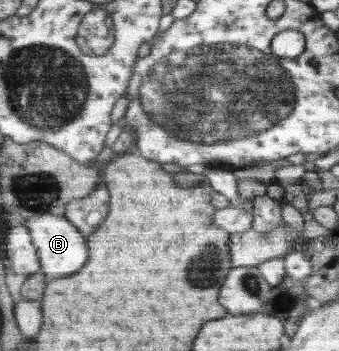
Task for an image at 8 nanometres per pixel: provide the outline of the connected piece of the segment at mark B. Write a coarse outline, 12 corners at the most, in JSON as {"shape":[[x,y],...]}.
{"shape":[[64,216],[26,219],[41,272],[68,277],[88,261],[79,228]]}

